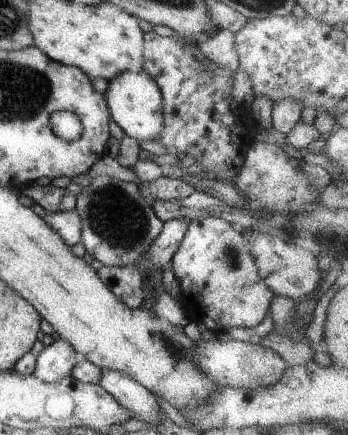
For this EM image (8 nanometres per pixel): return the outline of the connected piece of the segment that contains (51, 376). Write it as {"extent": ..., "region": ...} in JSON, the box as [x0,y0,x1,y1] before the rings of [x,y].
{"extent":[32,338,78,383],"region":[[[60,338],[39,353],[32,375],[47,383],[57,383],[72,375],[71,370],[78,360],[78,353]]]}

